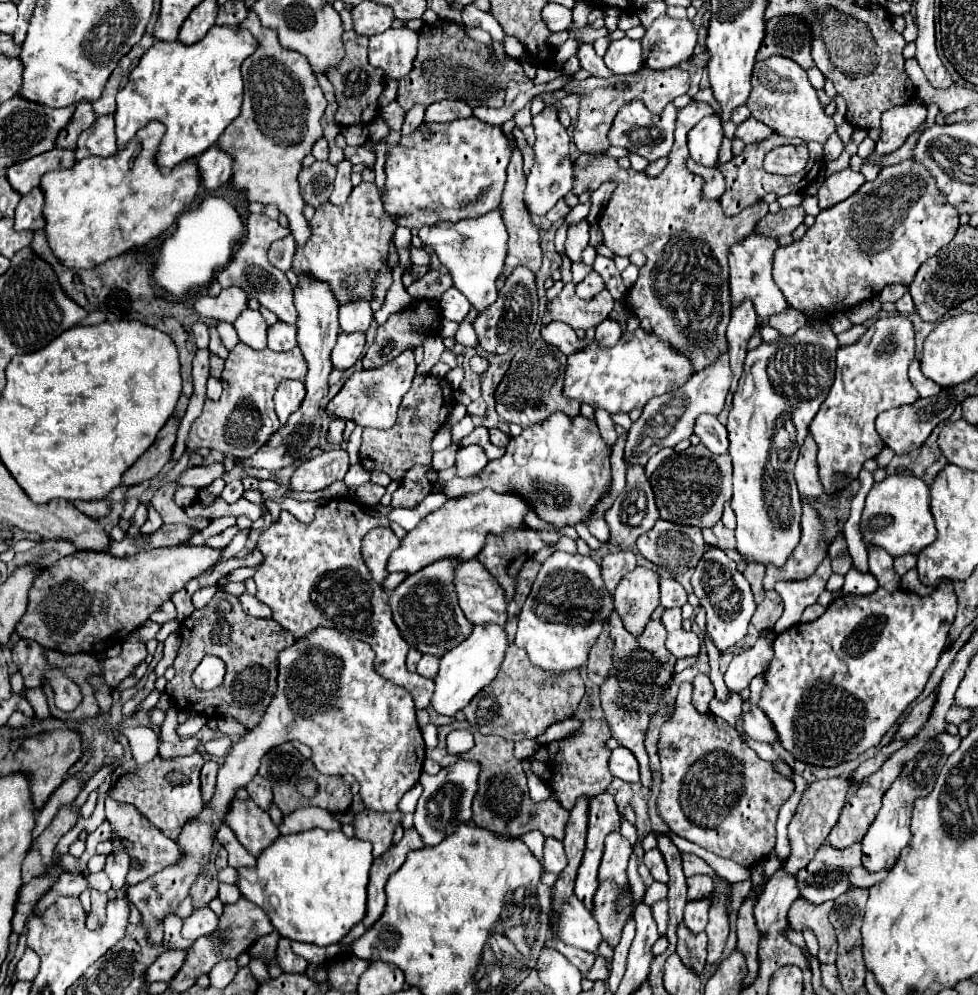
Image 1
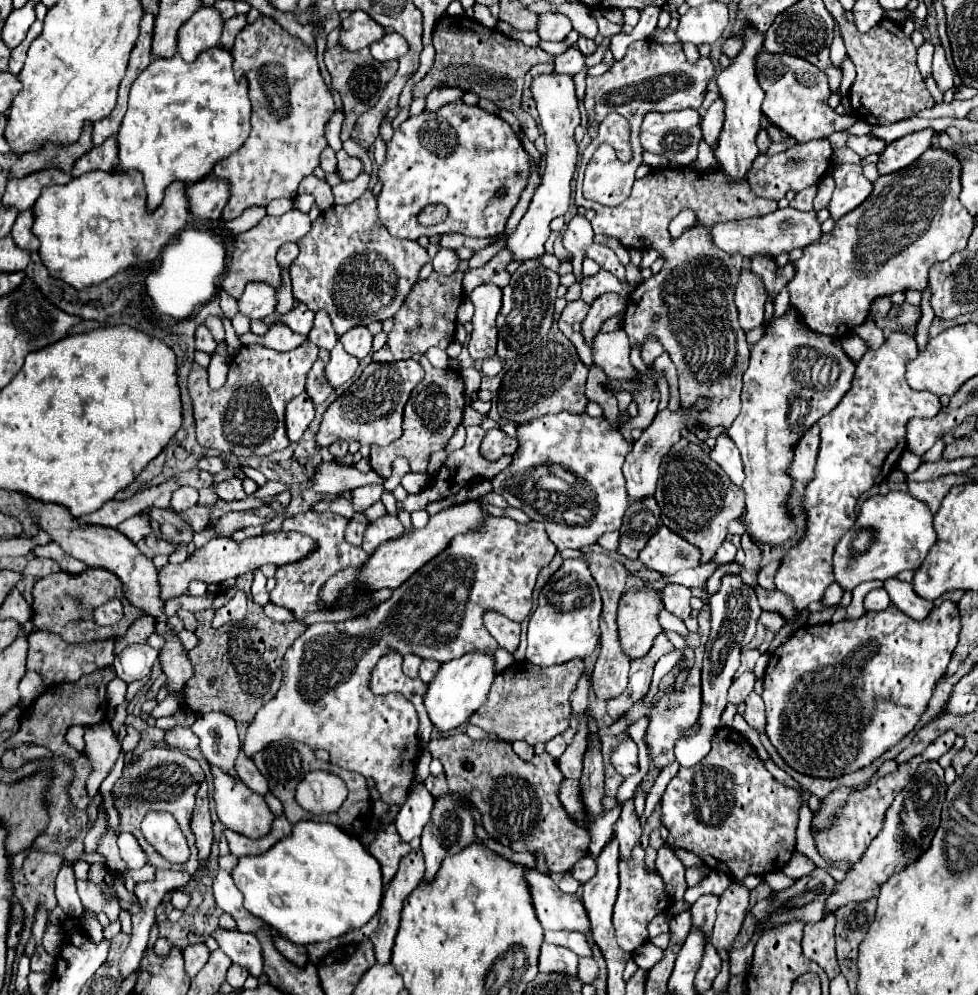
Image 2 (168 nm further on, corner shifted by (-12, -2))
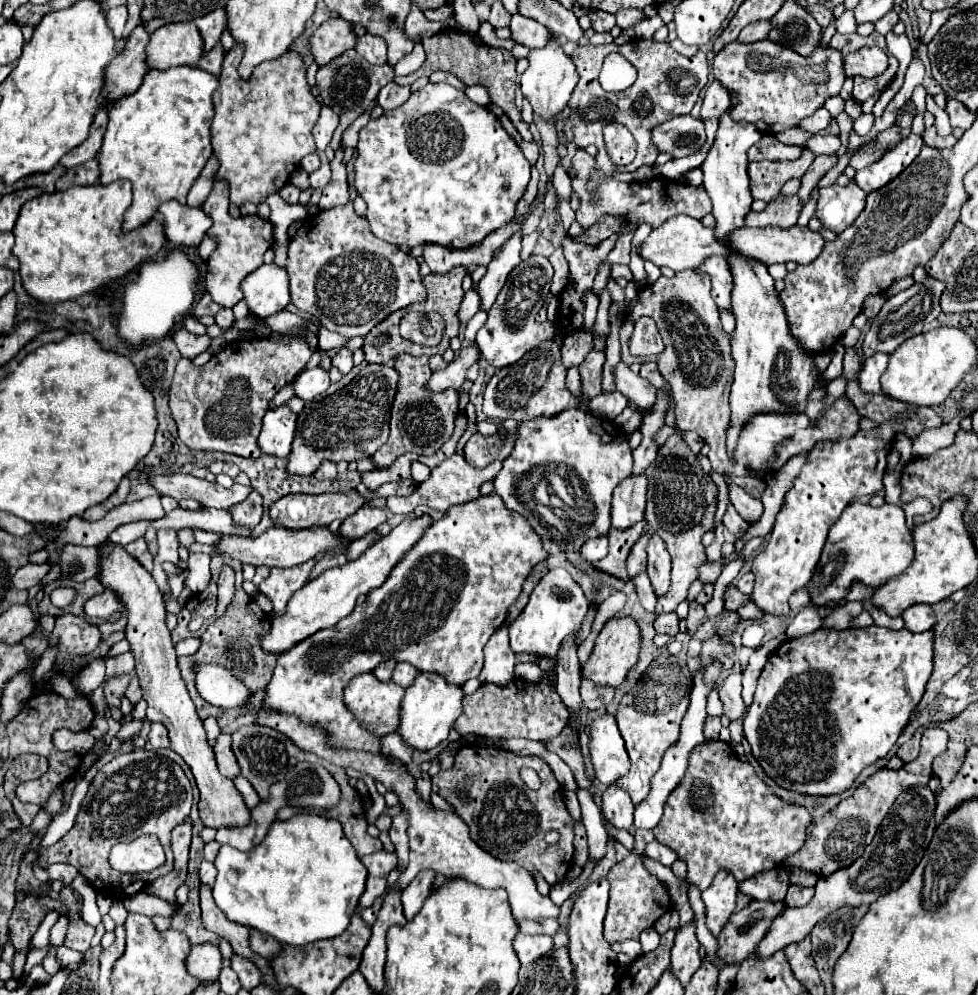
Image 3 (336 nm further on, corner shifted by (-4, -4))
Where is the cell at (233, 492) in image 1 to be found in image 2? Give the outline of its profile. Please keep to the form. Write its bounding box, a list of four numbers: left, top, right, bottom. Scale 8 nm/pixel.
[215,477,245,501]

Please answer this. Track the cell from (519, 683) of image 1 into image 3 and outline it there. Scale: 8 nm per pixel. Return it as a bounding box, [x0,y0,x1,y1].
[453,673,569,741]

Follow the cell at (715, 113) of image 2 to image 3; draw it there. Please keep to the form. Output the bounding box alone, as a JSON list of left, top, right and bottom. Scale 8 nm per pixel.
[701,81,731,117]

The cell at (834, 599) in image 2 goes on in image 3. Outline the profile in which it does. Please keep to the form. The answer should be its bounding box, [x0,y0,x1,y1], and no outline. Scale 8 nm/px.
[787,607,821,639]

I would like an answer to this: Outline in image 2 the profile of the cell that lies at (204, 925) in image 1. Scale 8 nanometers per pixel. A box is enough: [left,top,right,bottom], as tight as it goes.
[211,927,263,977]

